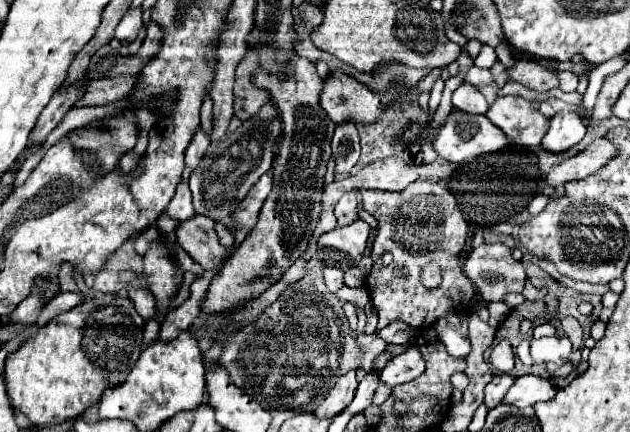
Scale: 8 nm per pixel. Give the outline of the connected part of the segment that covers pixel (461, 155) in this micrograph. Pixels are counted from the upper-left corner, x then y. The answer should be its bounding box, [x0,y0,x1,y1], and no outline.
[434,112,508,162]

